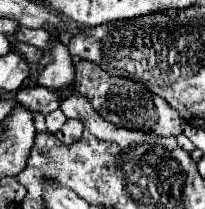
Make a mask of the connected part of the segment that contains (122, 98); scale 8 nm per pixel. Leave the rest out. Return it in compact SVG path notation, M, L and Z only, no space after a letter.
M80 61L76 63L76 83L74 89L88 97L92 107L110 123L124 127L124 129L138 129L138 131L152 131L156 135L164 137L176 137L184 131L184 119L174 111L164 99L148 91L144 85L134 83L124 77L114 77L108 75L104 69L96 67L96 63L90 61Z

